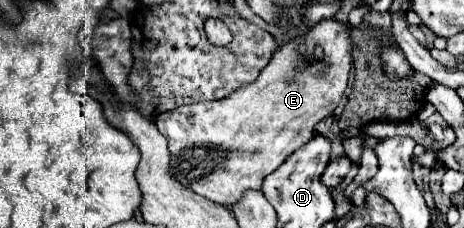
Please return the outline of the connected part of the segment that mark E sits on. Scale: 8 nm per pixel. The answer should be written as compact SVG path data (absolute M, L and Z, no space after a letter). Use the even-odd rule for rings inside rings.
M322 19L310 27L304 37L286 41L282 47L278 47L254 83L240 87L226 99L182 105L162 113L156 119L156 125L170 145L170 173L184 187L224 207L232 207L244 191L260 189L262 179L280 167L286 155L304 145L314 135L316 123L336 109L348 85L350 69L354 63L352 51L352 25L340 23L336 19ZM300 45L304 45L308 53L300 53ZM314 47L324 47L324 57L318 61L306 61L306 55L314 53Z

